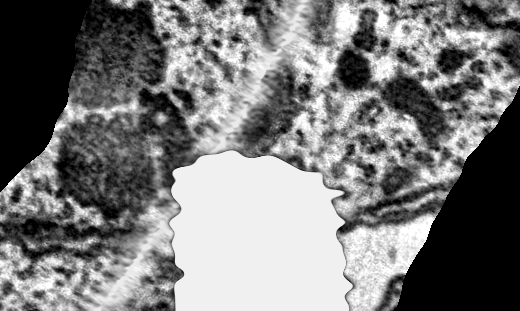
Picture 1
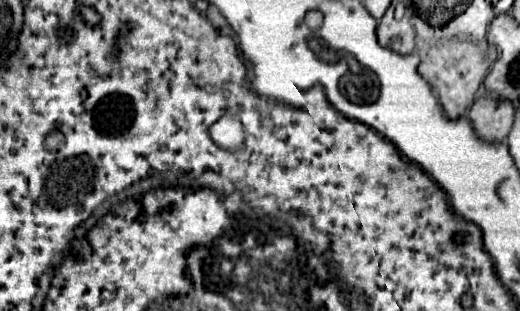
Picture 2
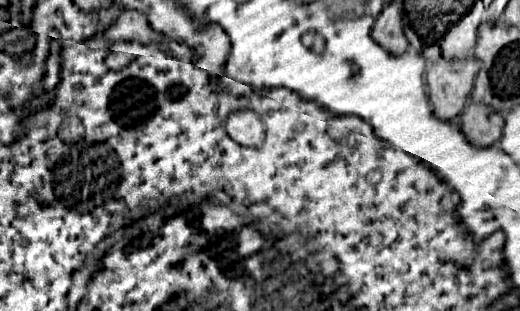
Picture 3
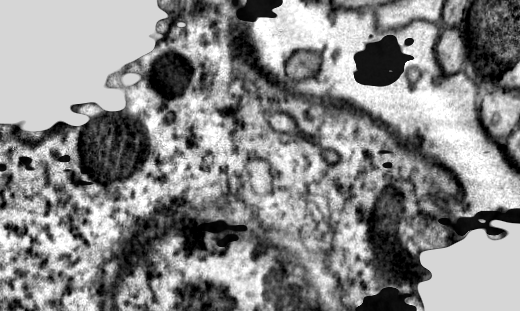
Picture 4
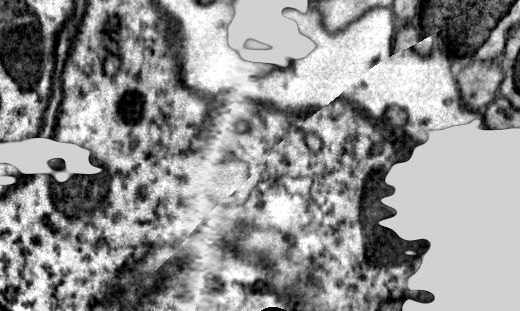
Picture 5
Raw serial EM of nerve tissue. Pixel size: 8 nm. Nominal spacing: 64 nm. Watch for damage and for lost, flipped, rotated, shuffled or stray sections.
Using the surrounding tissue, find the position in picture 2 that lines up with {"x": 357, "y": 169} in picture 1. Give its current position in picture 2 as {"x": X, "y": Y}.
{"x": 201, "y": 73}

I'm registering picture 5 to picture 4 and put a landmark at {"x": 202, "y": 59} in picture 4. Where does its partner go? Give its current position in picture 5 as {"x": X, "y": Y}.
{"x": 159, "y": 87}

